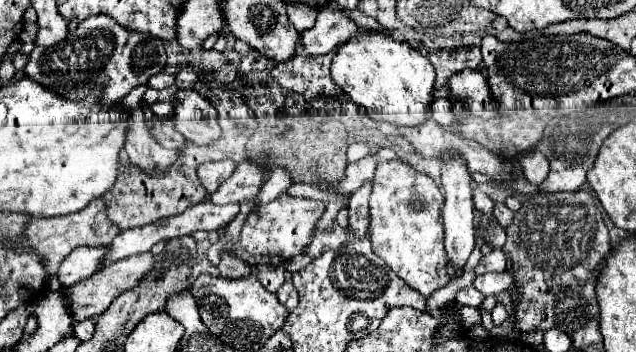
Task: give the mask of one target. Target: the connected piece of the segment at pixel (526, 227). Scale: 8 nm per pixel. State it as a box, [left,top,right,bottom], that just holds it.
[506,193,612,335]

